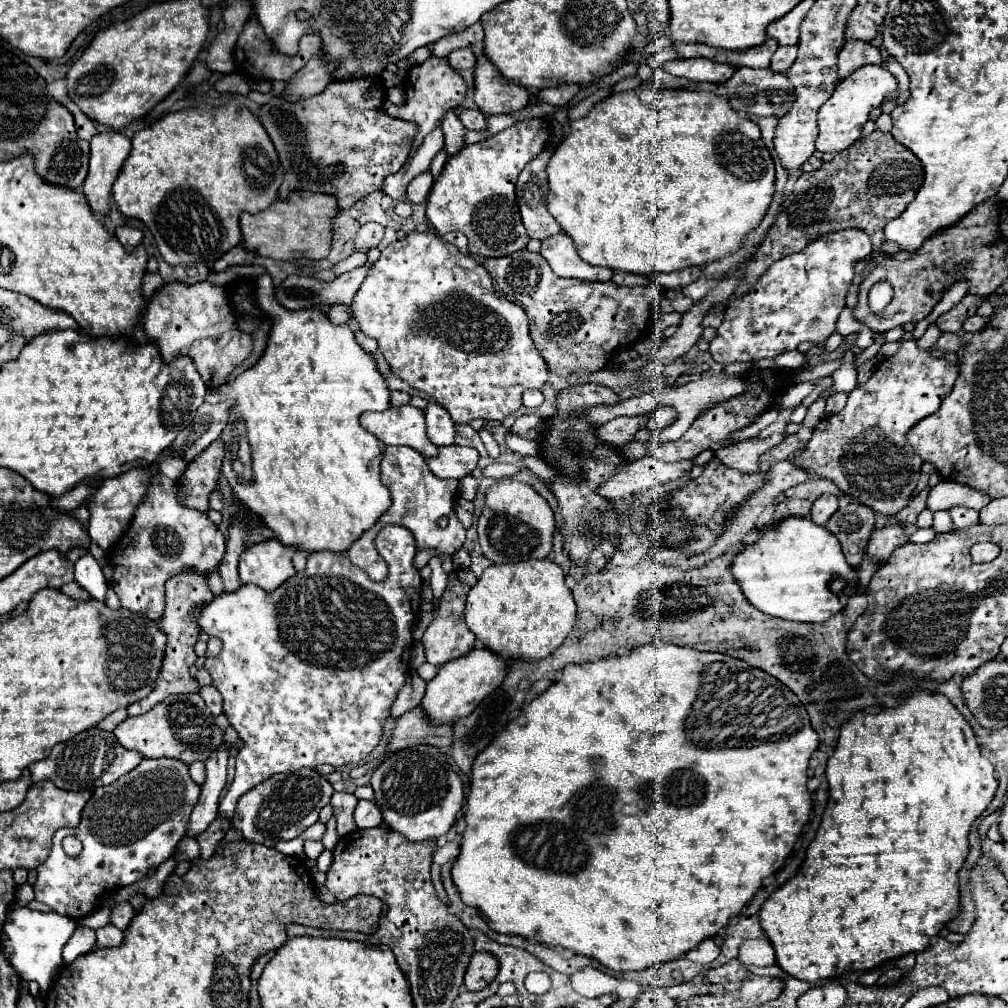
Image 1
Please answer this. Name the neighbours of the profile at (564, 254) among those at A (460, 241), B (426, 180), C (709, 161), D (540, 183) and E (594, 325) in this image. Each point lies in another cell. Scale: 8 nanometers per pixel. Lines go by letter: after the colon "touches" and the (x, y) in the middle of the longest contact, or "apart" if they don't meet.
A: apart
B: apart
C: touches (581, 257)
D: touches (551, 235)
E: touches (567, 277)

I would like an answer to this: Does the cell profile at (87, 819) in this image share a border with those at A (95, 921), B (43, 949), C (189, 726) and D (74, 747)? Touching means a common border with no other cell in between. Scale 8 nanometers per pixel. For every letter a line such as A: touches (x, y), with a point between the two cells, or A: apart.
A: touches (88, 914)
B: touches (64, 915)
C: touches (168, 757)
D: touches (119, 777)

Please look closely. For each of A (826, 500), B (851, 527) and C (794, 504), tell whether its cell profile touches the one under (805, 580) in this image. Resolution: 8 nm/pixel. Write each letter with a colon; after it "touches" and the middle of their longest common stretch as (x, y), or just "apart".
A: touches (814, 521)
B: touches (839, 546)
C: touches (791, 514)

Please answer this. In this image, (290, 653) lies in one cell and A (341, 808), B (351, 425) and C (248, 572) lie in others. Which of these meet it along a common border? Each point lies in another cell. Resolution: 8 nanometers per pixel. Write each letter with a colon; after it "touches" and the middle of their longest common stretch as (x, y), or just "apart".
A: apart
B: touches (326, 550)
C: touches (265, 589)

